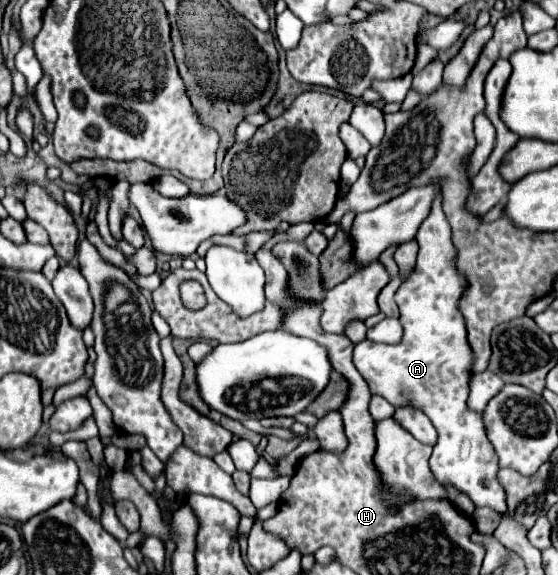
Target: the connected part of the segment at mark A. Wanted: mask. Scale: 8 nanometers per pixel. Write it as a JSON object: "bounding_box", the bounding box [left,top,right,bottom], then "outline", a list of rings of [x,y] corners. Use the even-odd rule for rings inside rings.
{"bounding_box":[353,198,505,514],"outline":[[[441,198],[433,202],[433,210],[429,212],[429,218],[421,222],[419,232],[417,232],[417,242],[419,242],[419,256],[417,256],[417,266],[413,274],[399,286],[395,300],[401,310],[401,324],[405,328],[403,338],[399,344],[379,344],[379,342],[369,342],[363,340],[355,346],[353,352],[353,362],[365,382],[371,388],[371,394],[379,394],[385,400],[393,404],[393,394],[399,402],[399,406],[415,406],[423,410],[433,426],[437,428],[437,444],[433,446],[433,454],[429,458],[431,472],[435,474],[439,484],[453,484],[461,492],[465,492],[475,506],[491,506],[493,510],[505,514],[505,492],[497,482],[497,456],[489,440],[485,438],[483,422],[479,412],[471,412],[465,406],[467,394],[469,394],[469,378],[471,378],[471,350],[467,344],[467,334],[465,334],[465,320],[461,312],[457,310],[457,300],[465,288],[465,278],[457,274],[453,268],[453,244],[451,244],[451,228],[447,224],[447,218],[443,214]]]}

